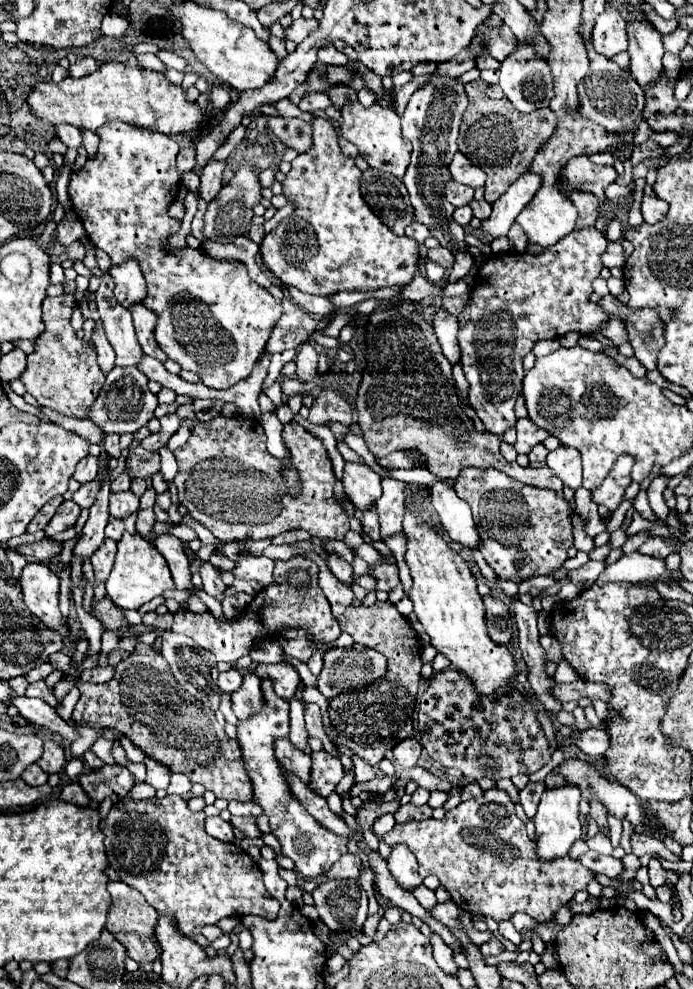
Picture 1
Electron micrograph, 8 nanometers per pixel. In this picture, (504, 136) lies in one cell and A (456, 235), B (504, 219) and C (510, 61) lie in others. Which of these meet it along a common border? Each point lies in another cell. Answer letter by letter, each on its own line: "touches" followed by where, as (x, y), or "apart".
A: touches (462, 117)
B: touches (509, 186)
C: touches (515, 107)

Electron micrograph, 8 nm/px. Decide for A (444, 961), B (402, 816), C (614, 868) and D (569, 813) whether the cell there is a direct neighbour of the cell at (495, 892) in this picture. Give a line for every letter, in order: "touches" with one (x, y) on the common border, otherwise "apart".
A: apart
B: touches (414, 820)
C: touches (585, 867)
D: touches (546, 861)

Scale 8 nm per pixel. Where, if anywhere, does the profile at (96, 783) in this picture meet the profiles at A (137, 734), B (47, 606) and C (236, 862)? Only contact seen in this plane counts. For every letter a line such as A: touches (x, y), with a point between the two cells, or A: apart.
A: apart
B: apart
C: touches (121, 798)

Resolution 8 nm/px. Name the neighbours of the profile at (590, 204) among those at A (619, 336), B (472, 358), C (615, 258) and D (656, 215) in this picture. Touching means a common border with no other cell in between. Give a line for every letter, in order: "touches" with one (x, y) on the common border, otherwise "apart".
A: apart
B: touches (585, 226)
C: apart
D: apart

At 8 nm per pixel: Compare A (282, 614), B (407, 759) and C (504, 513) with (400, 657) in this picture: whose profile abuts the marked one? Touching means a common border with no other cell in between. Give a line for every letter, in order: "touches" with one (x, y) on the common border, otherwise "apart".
A: touches (338, 624)
B: touches (400, 741)
C: apart

